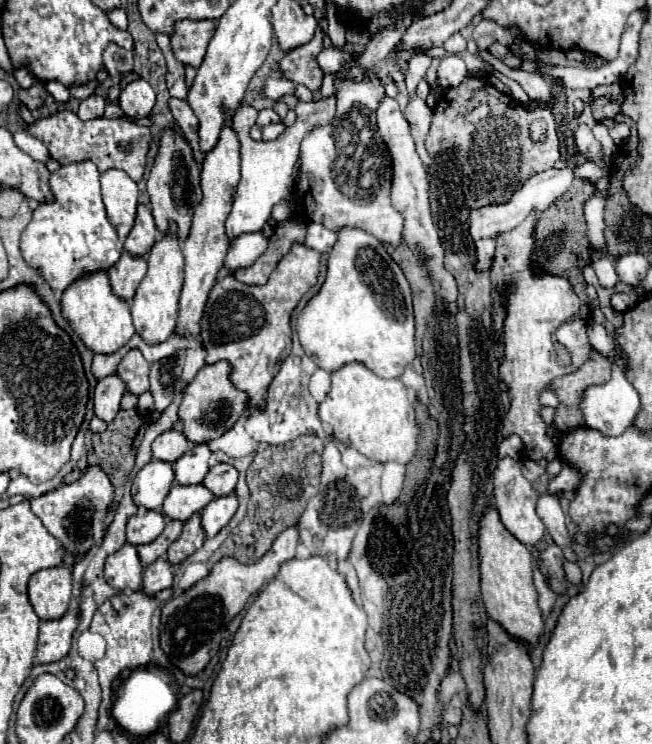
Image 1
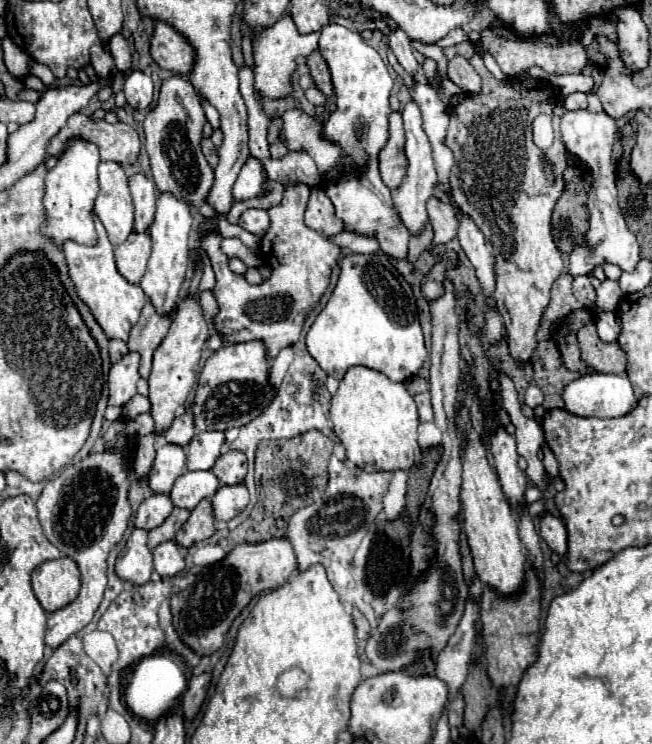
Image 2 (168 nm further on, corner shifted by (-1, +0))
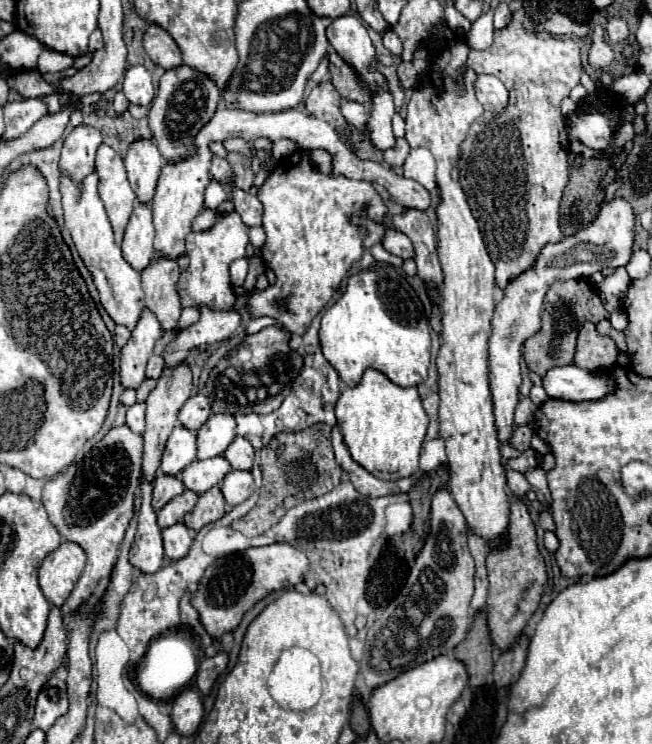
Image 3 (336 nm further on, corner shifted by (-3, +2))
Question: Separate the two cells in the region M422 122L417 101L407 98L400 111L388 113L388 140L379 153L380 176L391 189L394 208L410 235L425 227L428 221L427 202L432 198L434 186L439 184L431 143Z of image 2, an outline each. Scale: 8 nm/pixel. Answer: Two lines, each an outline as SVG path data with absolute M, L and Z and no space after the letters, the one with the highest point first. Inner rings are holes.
M411 97L407 98L400 114L404 122L405 155L408 167L401 186L397 190L392 190L391 196L395 210L397 210L402 223L408 228L410 235L412 235L425 227L425 223L428 221L427 202L429 198L432 198L434 186L439 183L431 143L422 126L423 117L417 101Z
M400 111L388 113L388 140L379 153L379 171L387 188L397 190L407 173L404 122Z

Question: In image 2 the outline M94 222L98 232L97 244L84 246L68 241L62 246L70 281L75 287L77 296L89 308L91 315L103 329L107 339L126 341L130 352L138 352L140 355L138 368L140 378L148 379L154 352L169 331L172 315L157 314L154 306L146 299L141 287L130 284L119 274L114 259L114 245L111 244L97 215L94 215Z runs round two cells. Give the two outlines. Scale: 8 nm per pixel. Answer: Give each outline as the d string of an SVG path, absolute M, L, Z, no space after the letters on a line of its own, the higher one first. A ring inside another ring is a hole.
M94 215L94 222L98 232L98 242L94 246L84 246L73 241L62 246L66 260L70 281L75 287L75 292L91 311L94 320L103 329L107 339L126 341L129 334L137 324L141 311L148 299L141 287L130 284L119 274L114 259L114 245L111 244L108 234L99 217Z
M148 301L145 303L137 324L133 326L126 340L130 352L138 352L140 355L138 368L140 378L148 379L154 352L169 331L170 321L172 321L172 315L161 316L157 314L152 304Z

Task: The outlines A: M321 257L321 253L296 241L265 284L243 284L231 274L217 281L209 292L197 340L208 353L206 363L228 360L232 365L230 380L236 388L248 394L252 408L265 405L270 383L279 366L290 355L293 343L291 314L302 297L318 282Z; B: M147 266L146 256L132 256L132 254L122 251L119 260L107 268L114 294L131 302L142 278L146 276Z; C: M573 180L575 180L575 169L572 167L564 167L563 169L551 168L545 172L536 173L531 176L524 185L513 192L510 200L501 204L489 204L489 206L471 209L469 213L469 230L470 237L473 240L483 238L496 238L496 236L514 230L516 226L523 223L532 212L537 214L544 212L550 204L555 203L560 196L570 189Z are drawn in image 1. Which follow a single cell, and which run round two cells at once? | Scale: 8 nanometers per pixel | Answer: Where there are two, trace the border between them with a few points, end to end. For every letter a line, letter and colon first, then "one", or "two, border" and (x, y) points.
A: one
B: one
C: one

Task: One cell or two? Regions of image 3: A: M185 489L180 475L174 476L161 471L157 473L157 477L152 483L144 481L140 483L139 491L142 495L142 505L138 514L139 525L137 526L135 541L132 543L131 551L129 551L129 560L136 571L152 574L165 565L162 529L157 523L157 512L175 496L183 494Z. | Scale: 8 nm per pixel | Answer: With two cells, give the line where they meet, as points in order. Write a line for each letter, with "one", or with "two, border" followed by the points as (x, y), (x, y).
A: two, border (152, 483), (151, 504), (157, 511)

